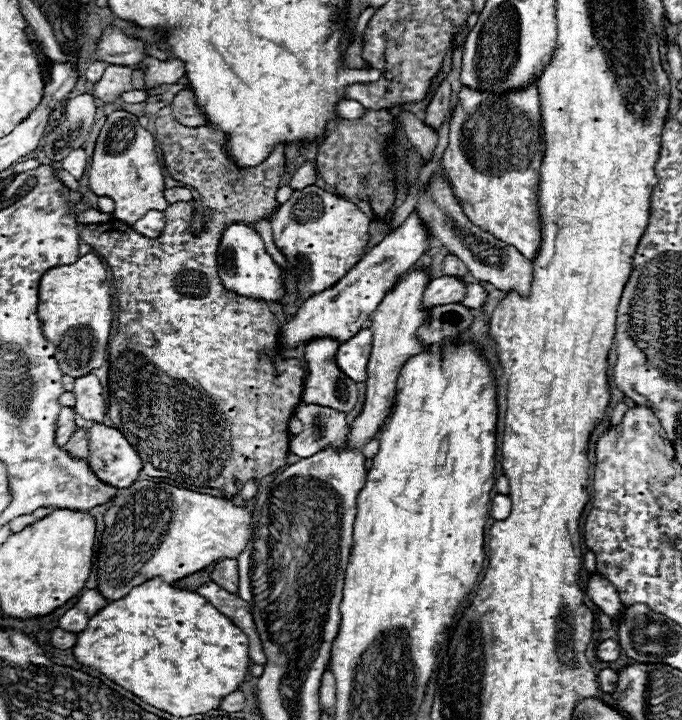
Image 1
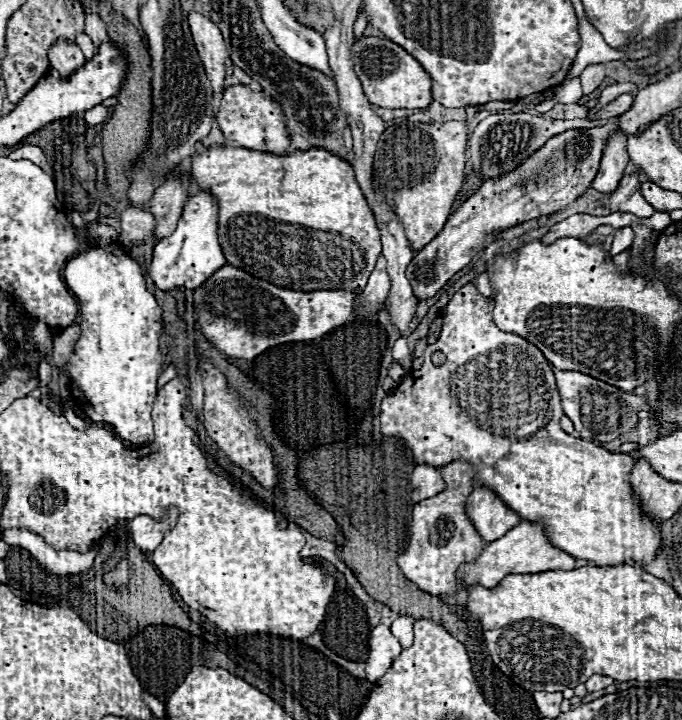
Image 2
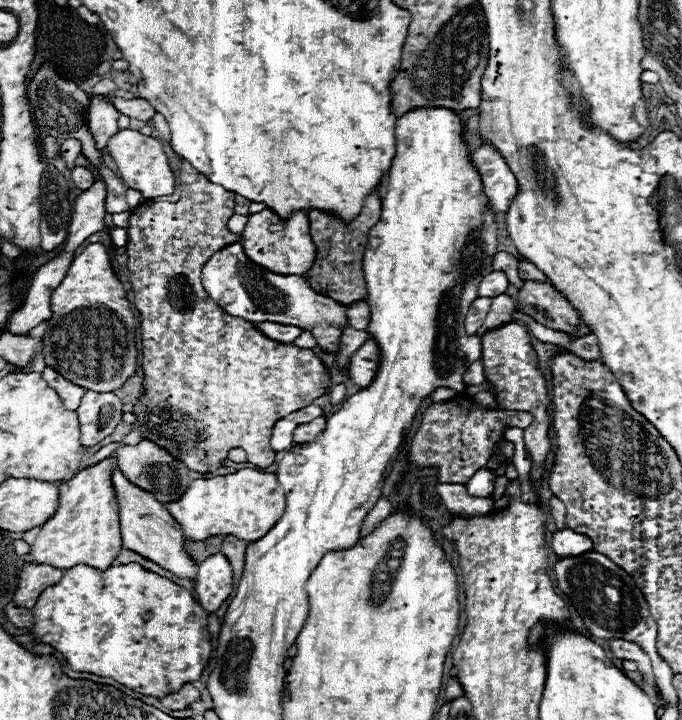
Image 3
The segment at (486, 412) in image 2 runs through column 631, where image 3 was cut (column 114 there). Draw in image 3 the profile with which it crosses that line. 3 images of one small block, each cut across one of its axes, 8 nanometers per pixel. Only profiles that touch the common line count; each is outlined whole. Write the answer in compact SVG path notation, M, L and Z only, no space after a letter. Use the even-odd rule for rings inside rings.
M106 458L94 466L80 470L72 480L60 482L60 506L56 516L48 520L32 544L32 560L38 564L52 564L66 570L78 564L106 570L114 564L122 550L118 498L112 484L112 472L118 468L116 458Z

